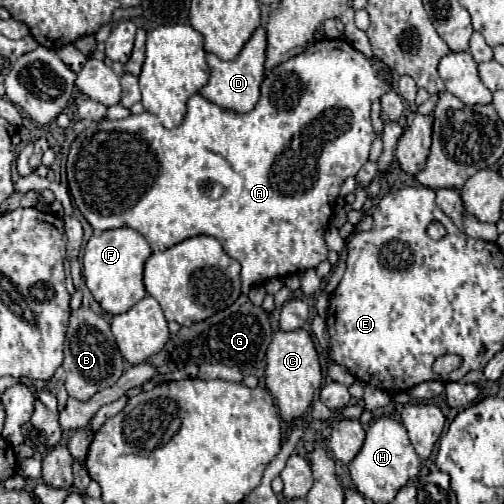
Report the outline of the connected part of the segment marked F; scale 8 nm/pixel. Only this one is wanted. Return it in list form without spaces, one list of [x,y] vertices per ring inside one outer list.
[[[114,228],[92,234],[82,256],[82,274],[88,290],[106,312],[122,314],[146,296],[146,288],[142,284],[142,268],[150,252],[152,250],[146,238],[132,228]]]

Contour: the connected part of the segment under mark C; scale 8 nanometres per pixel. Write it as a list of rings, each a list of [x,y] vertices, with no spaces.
[[[302,328],[292,332],[278,330],[266,350],[266,388],[276,396],[282,418],[288,422],[300,418],[308,410],[320,384],[322,384],[322,368],[312,336]]]

